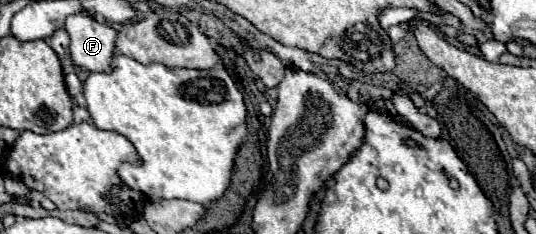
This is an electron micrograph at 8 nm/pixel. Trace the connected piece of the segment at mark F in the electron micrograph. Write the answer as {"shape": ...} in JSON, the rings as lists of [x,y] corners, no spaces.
{"shape":[[[67,16],[65,30],[71,36],[69,54],[75,66],[87,72],[111,72],[117,30],[89,16]]]}

